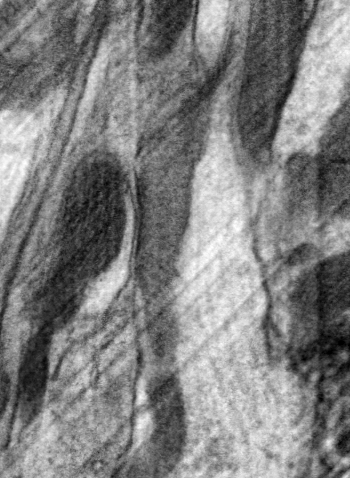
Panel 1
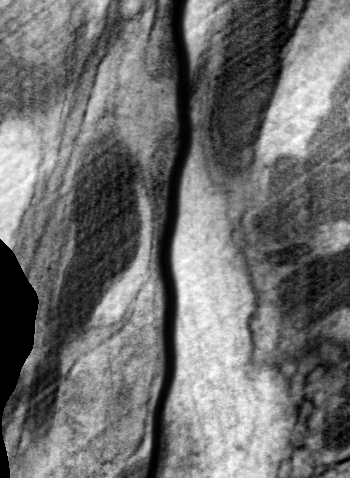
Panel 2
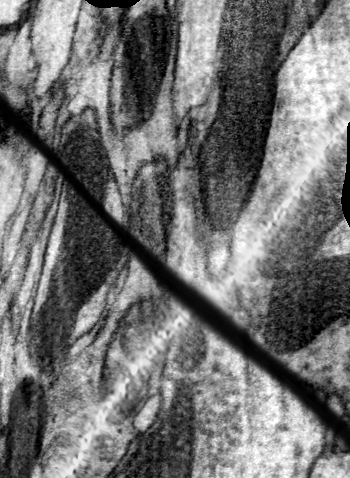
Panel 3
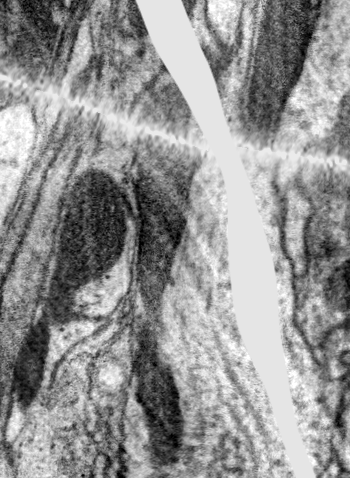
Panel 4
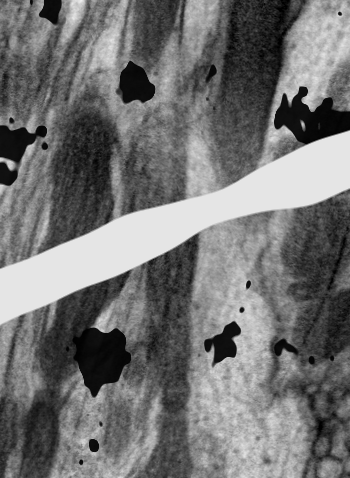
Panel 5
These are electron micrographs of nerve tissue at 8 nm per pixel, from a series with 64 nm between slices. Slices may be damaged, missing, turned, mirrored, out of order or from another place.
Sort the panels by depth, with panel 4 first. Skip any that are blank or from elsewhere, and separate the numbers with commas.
4, 1, 2, 5, 3

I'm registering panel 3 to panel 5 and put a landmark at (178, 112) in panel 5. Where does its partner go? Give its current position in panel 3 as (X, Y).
(171, 149)

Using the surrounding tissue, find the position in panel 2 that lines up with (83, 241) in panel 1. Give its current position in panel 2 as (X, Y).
(98, 242)

